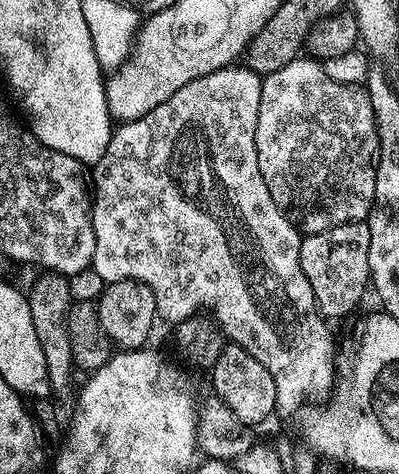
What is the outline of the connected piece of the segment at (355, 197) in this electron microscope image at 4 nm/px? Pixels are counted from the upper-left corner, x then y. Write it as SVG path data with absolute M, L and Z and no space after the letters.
M312 58L292 60L283 70L275 70L261 81L261 97L259 98L259 122L255 130L255 146L259 154L259 170L267 182L267 190L271 190L271 198L275 198L281 211L295 221L298 229L305 234L319 234L323 230L331 230L335 226L350 224L356 220L364 221L373 208L375 198L375 180L377 178L377 159L381 155L381 142L377 133L377 114L373 111L373 103L364 87L344 79L336 80L329 76L324 63Z

